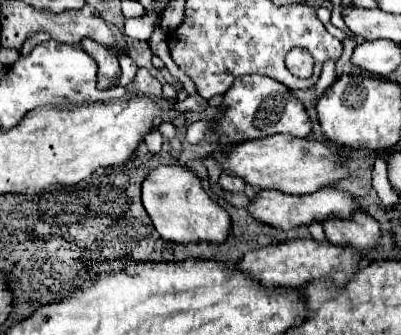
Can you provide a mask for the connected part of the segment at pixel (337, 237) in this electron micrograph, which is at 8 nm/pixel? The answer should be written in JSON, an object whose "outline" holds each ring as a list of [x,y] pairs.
{"outline":[[[363,210],[353,212],[349,218],[327,218],[323,224],[325,236],[333,244],[353,246],[359,252],[369,252],[377,246],[379,240],[379,224],[373,216]]]}

